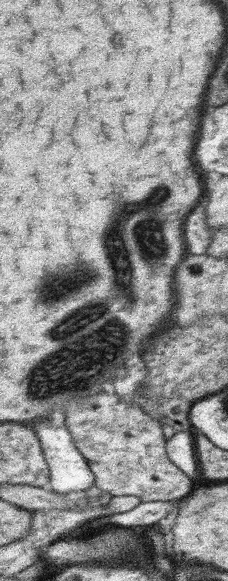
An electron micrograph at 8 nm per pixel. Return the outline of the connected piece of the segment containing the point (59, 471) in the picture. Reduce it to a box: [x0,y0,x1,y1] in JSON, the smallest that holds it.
[29,417,96,494]

